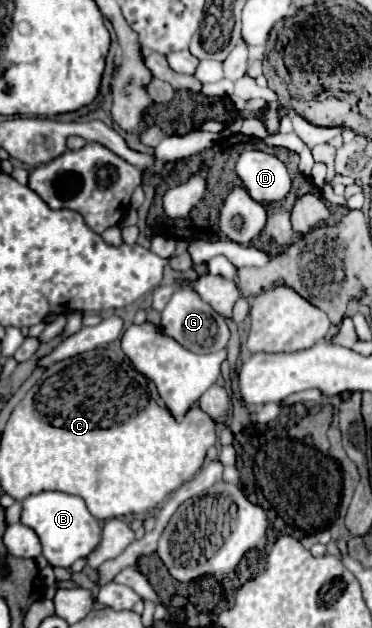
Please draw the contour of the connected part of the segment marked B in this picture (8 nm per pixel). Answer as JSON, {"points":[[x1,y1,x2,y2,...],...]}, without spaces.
{"points":[[41,492,27,496,23,500,21,522,35,530,43,546,43,556,51,566,69,568,75,560,87,558,101,542,101,524,95,516,91,516,91,512,79,496,63,492]]}

